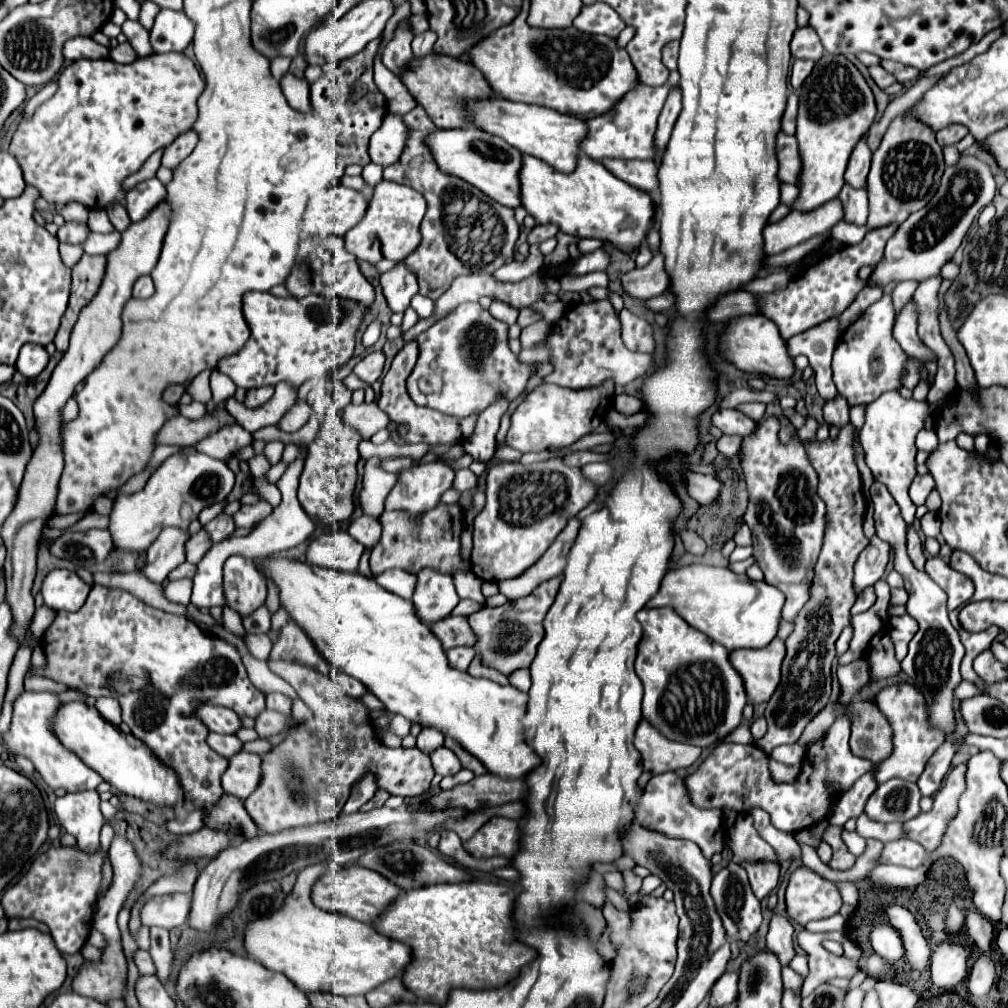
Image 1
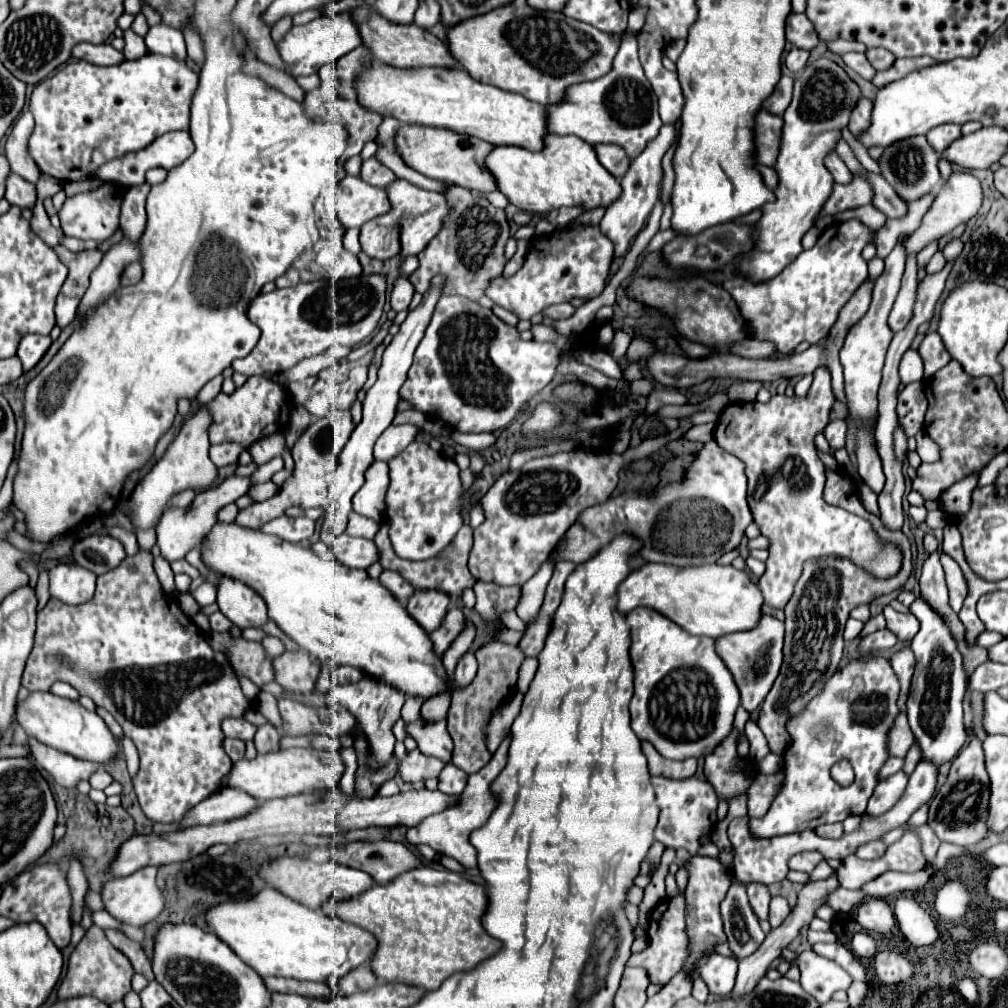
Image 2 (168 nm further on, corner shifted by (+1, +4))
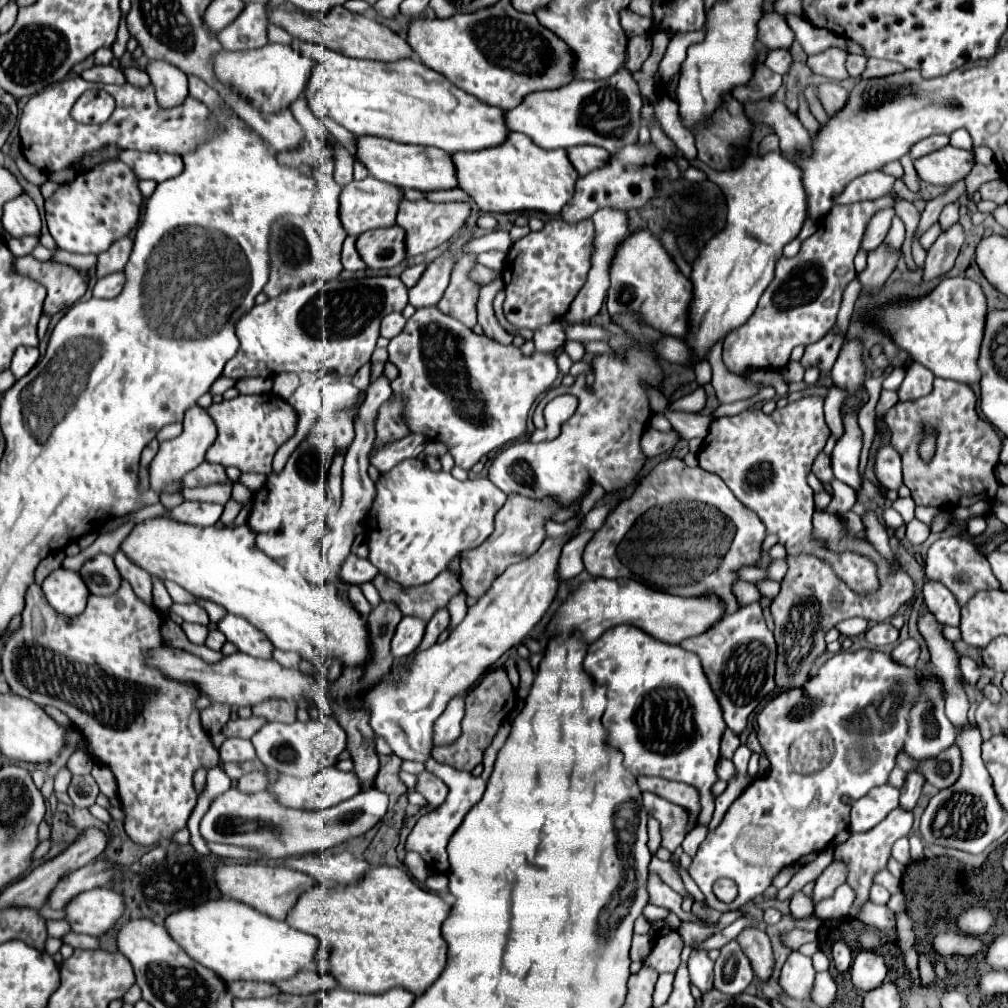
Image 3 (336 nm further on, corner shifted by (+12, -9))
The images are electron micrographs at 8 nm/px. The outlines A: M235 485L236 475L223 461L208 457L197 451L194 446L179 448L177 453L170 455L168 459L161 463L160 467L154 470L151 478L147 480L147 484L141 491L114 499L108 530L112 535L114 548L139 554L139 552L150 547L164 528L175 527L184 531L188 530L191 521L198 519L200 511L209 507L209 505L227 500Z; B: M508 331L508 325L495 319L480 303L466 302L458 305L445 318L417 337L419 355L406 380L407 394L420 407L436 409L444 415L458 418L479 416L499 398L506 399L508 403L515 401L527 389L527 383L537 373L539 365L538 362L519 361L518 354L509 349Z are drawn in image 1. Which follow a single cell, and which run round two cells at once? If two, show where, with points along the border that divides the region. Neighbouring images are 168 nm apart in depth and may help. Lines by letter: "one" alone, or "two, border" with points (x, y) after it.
A: one
B: one

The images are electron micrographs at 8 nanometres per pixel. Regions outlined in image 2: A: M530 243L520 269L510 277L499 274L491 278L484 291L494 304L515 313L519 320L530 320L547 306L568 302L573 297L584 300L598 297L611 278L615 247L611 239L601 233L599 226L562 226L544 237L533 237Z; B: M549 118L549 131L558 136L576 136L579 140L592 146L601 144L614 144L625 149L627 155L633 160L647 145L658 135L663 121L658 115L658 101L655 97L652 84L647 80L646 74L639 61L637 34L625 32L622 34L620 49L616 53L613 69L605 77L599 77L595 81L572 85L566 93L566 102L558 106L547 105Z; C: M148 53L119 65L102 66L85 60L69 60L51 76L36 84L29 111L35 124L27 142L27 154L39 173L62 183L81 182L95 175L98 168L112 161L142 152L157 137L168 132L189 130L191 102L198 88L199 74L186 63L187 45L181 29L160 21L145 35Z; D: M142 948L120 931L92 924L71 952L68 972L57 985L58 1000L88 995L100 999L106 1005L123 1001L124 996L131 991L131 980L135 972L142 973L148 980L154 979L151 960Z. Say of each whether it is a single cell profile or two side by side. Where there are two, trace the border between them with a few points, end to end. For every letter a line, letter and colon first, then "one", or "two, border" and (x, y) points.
A: one
B: one
C: two, border (149, 52), (174, 56), (184, 60)
D: two, border (105, 929), (107, 938), (127, 958), (135, 971)

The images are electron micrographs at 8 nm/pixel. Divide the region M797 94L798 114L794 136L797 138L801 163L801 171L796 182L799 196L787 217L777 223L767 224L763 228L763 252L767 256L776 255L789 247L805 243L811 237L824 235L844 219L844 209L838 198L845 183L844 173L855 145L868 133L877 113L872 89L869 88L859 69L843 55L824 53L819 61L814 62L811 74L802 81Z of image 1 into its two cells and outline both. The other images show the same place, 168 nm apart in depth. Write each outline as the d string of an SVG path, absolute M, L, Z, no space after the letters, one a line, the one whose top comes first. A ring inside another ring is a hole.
M824 53L814 62L811 74L802 81L798 94L796 130L801 171L799 196L790 211L808 213L838 198L849 157L875 120L876 101L861 72L843 55Z
M835 198L814 211L800 213L790 211L787 217L763 228L763 252L776 255L809 241L811 237L824 235L844 219L844 209L839 198Z

